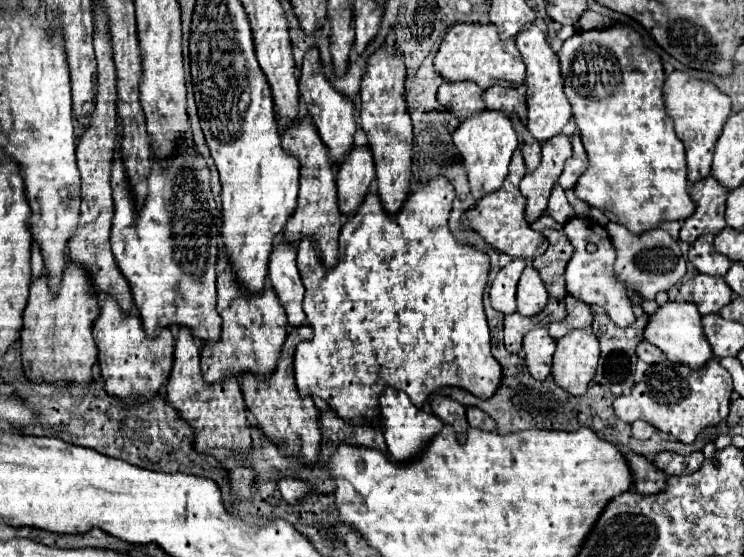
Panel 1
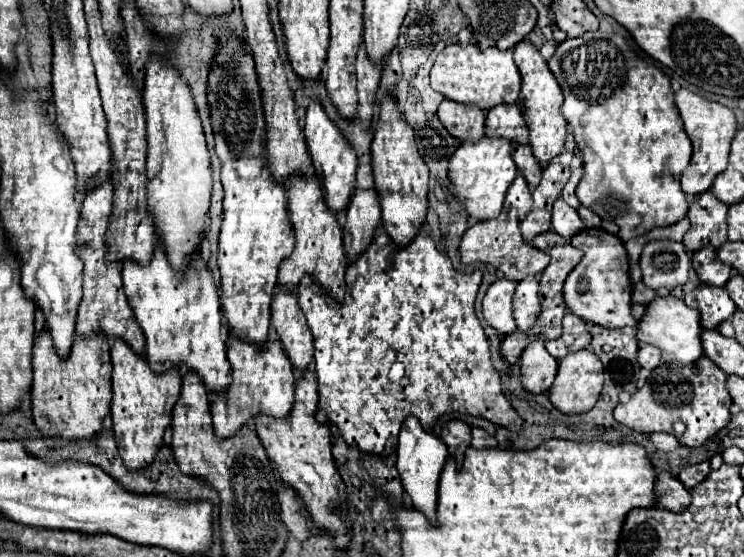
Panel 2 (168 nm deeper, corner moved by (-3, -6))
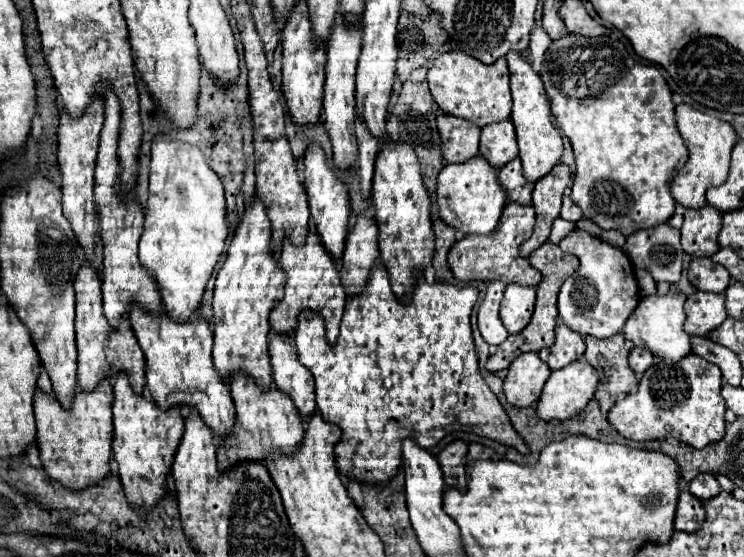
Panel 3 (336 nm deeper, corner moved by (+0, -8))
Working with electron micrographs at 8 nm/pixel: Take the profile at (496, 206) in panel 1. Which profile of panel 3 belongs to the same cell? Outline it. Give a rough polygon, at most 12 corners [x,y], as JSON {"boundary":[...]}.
{"boundary":[[508,204],[496,230],[448,252],[456,280],[536,286],[542,276],[518,248],[534,208]]}

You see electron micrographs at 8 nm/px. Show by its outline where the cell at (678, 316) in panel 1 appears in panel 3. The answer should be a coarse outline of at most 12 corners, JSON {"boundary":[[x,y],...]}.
{"boundary":[[684,294],[644,296],[624,324],[632,346],[690,354]]}

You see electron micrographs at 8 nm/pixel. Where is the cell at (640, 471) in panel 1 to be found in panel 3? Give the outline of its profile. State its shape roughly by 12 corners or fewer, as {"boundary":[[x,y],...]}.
{"boundary":[[682,492],[674,528],[698,532],[704,516],[702,500]]}

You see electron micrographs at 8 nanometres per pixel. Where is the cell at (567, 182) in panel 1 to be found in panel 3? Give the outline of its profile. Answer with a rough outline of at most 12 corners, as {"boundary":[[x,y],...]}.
{"boundary":[[564,196],[560,218],[578,222],[582,218],[580,208]]}

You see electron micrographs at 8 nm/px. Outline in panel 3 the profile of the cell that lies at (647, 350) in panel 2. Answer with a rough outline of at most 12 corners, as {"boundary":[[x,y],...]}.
{"boundary":[[632,348],[628,362],[634,372],[652,366],[652,352]]}

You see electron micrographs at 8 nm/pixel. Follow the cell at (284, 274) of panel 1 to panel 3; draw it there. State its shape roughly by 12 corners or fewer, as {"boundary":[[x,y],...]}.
{"boundary":[[270,334],[272,376],[304,420],[316,412],[314,378],[292,338]]}

